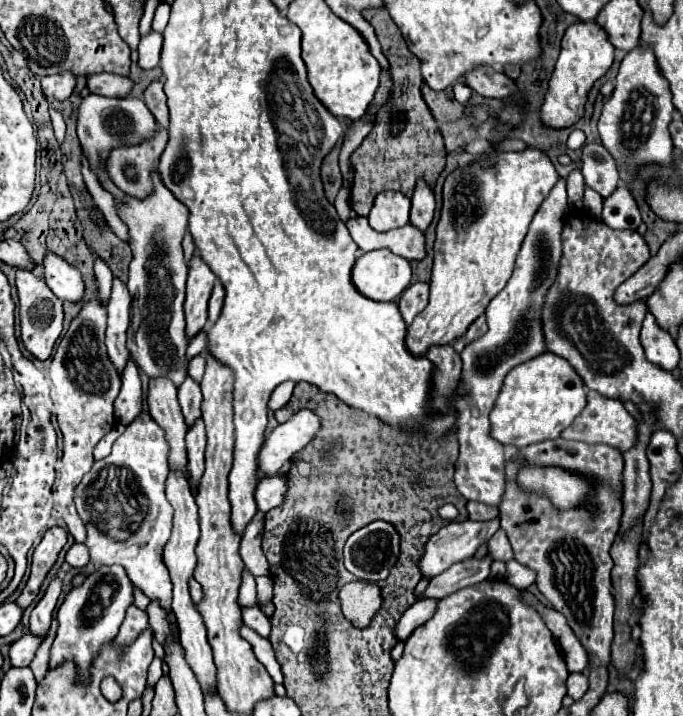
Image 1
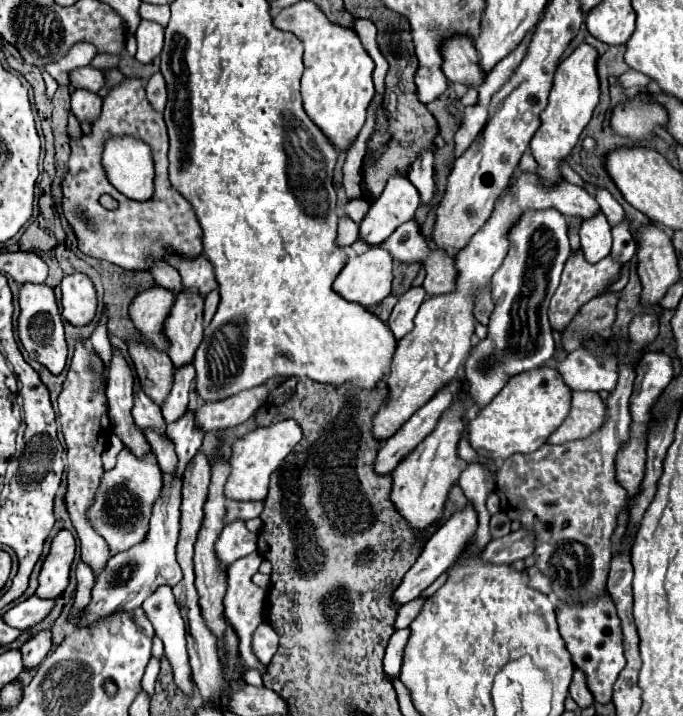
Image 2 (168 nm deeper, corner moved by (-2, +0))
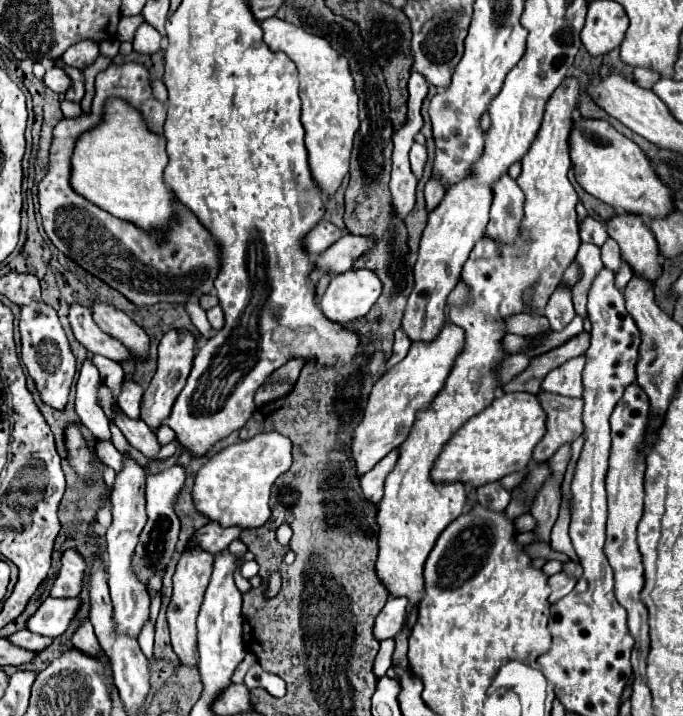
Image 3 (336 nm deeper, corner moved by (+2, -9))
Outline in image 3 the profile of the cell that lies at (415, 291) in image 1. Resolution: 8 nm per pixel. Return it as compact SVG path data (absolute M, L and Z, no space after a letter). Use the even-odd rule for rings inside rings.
M398 328L394 334L394 354L388 360L388 366L392 368L394 364L398 364L408 354L408 348L410 348L410 338L402 332L402 328Z

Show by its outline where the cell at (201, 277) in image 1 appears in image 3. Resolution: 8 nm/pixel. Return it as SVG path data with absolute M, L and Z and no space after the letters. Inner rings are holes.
M170 330L168 334L164 334L164 338L158 344L158 370L148 386L148 390L144 392L142 398L142 414L140 418L150 426L150 428L158 428L164 418L168 418L170 410L172 410L172 402L176 402L180 390L184 388L184 382L192 370L192 358L196 356L196 338L192 338L192 334L188 334L188 330Z

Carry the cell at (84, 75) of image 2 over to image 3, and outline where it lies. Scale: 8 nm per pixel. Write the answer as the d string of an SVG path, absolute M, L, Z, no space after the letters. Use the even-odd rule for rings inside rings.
M50 68L44 74L44 84L54 90L56 94L64 94L68 90L68 86L72 84L72 80L68 80L68 74L62 68Z

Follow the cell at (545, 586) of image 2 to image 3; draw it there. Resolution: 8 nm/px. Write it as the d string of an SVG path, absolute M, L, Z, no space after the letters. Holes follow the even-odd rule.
M562 572L560 574L554 574L554 576L550 576L548 578L548 586L552 588L552 592L550 592L550 604L554 604L556 600L560 600L562 596L566 596L572 588L574 588L574 580L572 578L568 578L568 576L564 576Z

